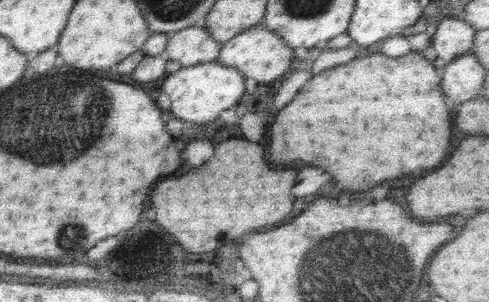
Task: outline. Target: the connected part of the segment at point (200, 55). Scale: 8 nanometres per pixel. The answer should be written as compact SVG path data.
M199 24L172 32L166 49L161 54L164 59L180 63L181 67L190 67L201 63L214 62L220 53L221 44L208 30Z

